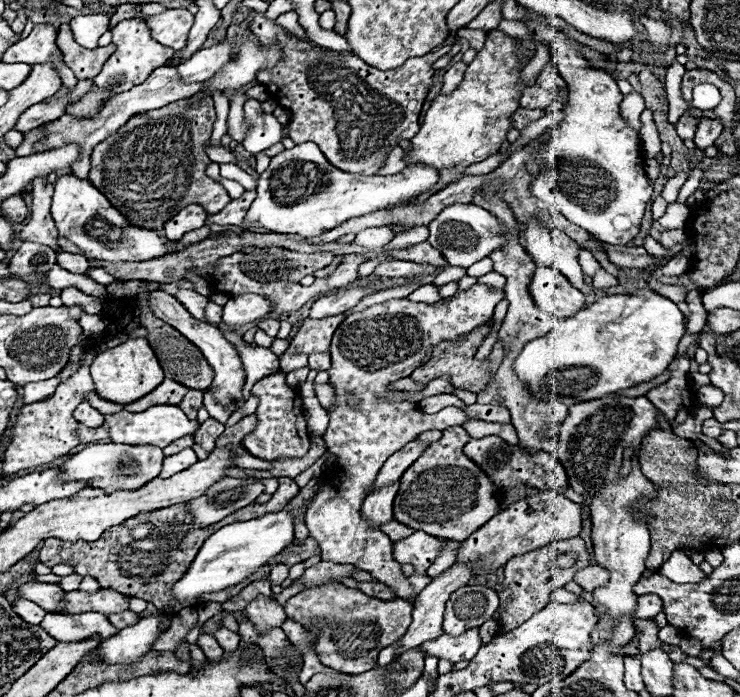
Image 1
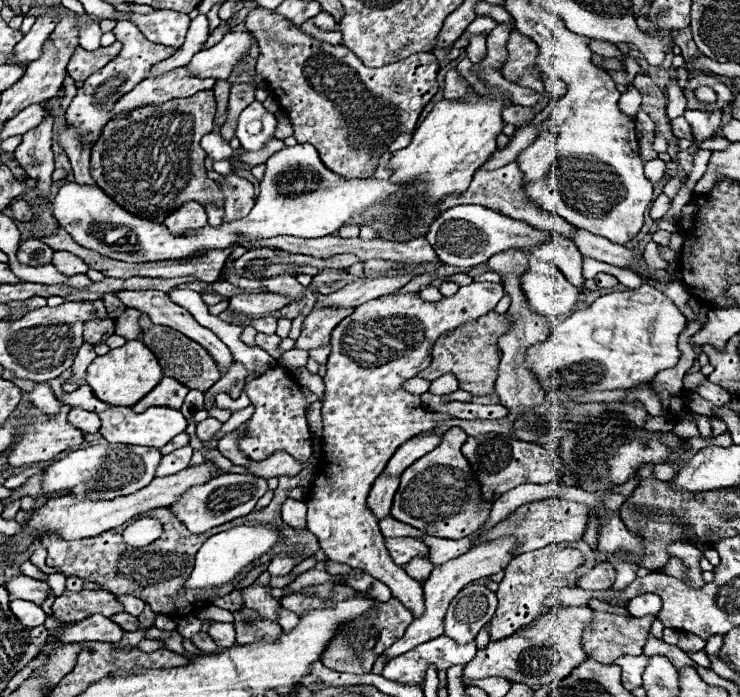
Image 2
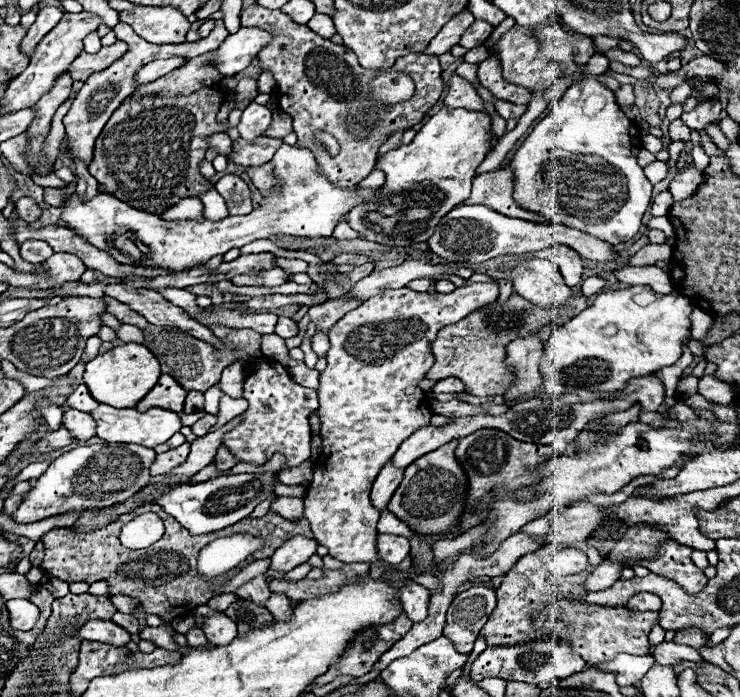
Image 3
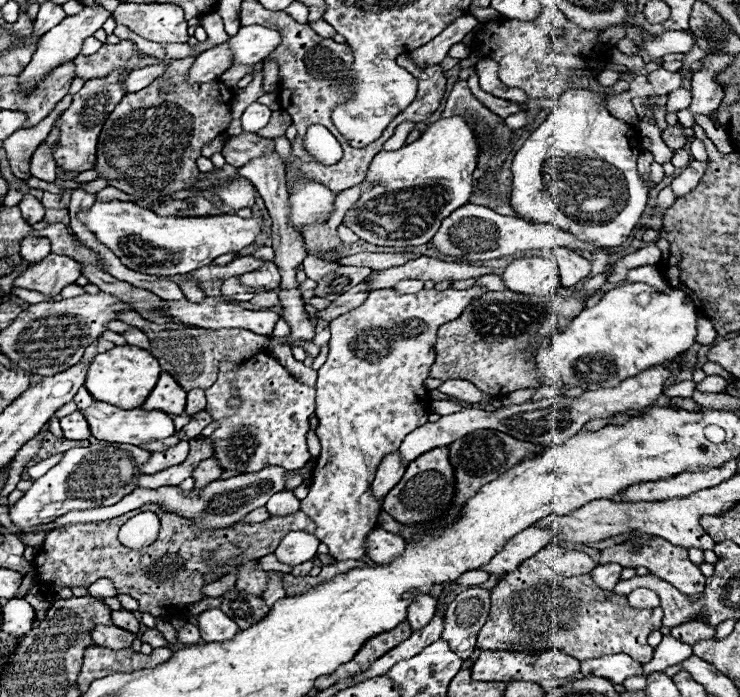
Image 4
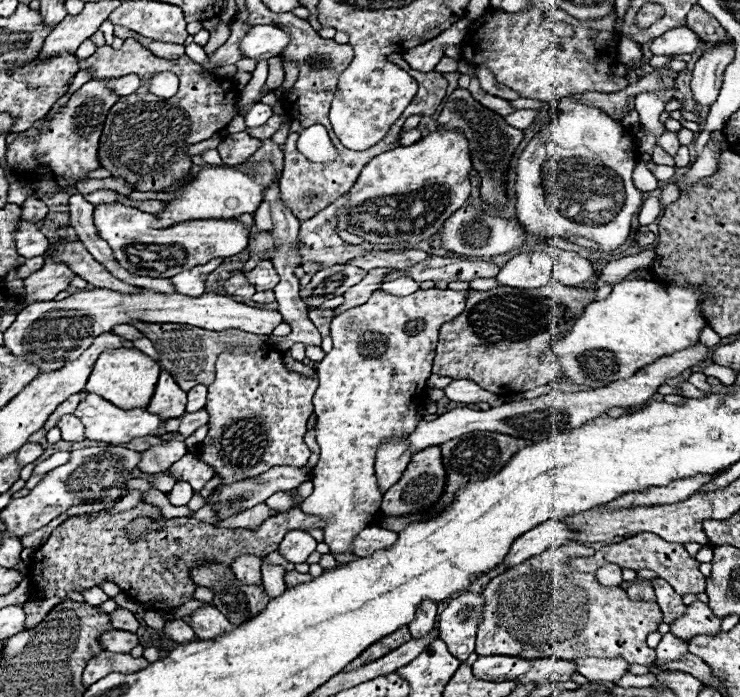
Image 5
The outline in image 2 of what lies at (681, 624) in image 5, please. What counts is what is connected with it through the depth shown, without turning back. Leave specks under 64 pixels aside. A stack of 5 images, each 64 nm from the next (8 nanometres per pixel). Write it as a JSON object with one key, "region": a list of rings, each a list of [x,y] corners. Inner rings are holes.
{"region":[[[684,632],[684,634],[680,634],[678,646],[680,646],[684,652],[690,652],[690,654],[694,654],[694,652],[698,652],[698,650],[704,650],[704,646],[706,646],[706,640],[702,640],[702,638],[696,638],[696,636],[692,636],[692,634]]]}

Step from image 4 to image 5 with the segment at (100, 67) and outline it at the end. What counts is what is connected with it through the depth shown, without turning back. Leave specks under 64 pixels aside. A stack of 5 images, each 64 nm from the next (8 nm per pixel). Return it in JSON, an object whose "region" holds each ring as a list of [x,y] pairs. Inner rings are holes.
{"region":[[[128,38],[124,40],[120,50],[114,50],[112,46],[104,44],[100,46],[90,58],[82,60],[82,68],[92,68],[92,78],[116,78],[116,76],[128,76],[128,74],[140,74],[140,76],[152,76],[154,72],[172,72],[180,78],[180,88],[178,94],[172,96],[170,100],[158,98],[150,94],[150,90],[136,90],[130,96],[122,96],[112,110],[106,116],[104,130],[100,136],[100,166],[112,172],[112,178],[124,178],[134,186],[138,192],[168,192],[172,188],[184,186],[186,182],[192,180],[192,156],[186,152],[188,146],[198,144],[202,140],[212,138],[218,130],[226,128],[228,122],[236,116],[236,100],[238,100],[238,88],[234,86],[232,90],[232,80],[226,78],[216,78],[216,76],[202,76],[200,64],[192,62],[188,56],[180,56],[176,60],[164,60],[148,54],[136,40]]]}

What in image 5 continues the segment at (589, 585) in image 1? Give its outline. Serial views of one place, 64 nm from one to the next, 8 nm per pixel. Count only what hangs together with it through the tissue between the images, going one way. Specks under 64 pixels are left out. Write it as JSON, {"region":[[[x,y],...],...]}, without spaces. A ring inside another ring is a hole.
{"region":[[[608,564],[608,566],[602,566],[600,570],[596,570],[594,574],[596,574],[596,580],[598,580],[602,586],[618,586],[618,584],[622,582],[620,570],[622,570],[620,566]]]}

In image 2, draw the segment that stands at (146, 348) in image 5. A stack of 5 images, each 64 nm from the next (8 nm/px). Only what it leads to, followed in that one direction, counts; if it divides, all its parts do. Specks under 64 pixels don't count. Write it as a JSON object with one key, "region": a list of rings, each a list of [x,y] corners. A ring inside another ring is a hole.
{"region":[[[128,308],[122,316],[116,318],[116,334],[124,336],[126,340],[138,340],[140,338],[140,326],[138,326],[138,318],[140,318],[140,310],[132,310]]]}

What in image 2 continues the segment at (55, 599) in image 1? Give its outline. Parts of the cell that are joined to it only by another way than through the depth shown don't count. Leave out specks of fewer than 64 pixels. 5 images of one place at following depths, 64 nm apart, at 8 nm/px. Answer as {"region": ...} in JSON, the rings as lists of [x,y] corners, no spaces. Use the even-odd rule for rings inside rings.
{"region":[[[12,576],[6,584],[6,590],[8,590],[10,598],[24,598],[24,600],[36,602],[38,606],[42,606],[46,596],[52,594],[52,590],[46,582],[40,582],[40,580],[28,578],[28,576]]]}

